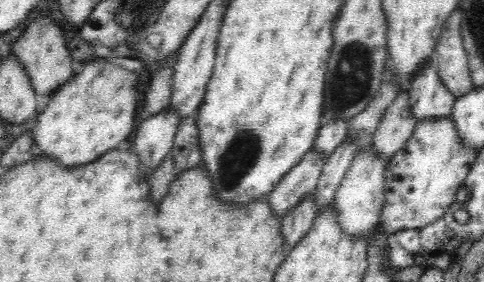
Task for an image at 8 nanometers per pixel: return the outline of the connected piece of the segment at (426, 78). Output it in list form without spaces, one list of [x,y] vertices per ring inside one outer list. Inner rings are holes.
[[[435,56],[420,63],[408,82],[405,91],[409,93],[411,110],[417,121],[423,118],[442,118],[452,113],[457,97],[443,84],[437,72]]]

